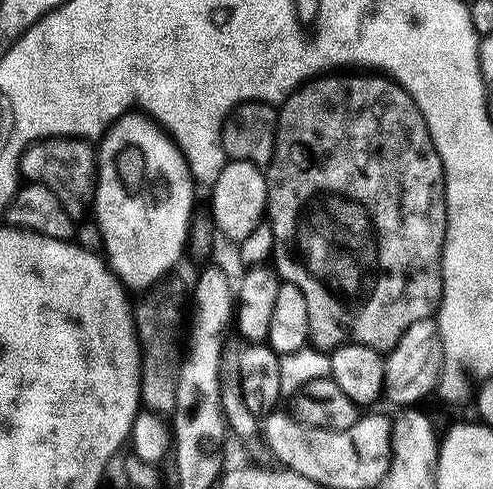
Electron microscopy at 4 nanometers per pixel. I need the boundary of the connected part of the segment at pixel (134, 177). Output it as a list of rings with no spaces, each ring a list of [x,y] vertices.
[[[125,113],[104,132],[98,143],[98,154],[96,156],[96,189],[94,192],[96,212],[94,212],[94,218],[102,229],[102,241],[104,242],[102,251],[106,256],[106,262],[125,288],[140,287],[139,289],[147,289],[151,287],[153,283],[159,282],[168,273],[166,271],[170,270],[179,261],[180,254],[186,251],[186,240],[190,235],[190,222],[194,213],[194,210],[192,211],[192,183],[194,184],[194,175],[188,170],[188,163],[185,161],[180,147],[154,118],[144,113]]]

